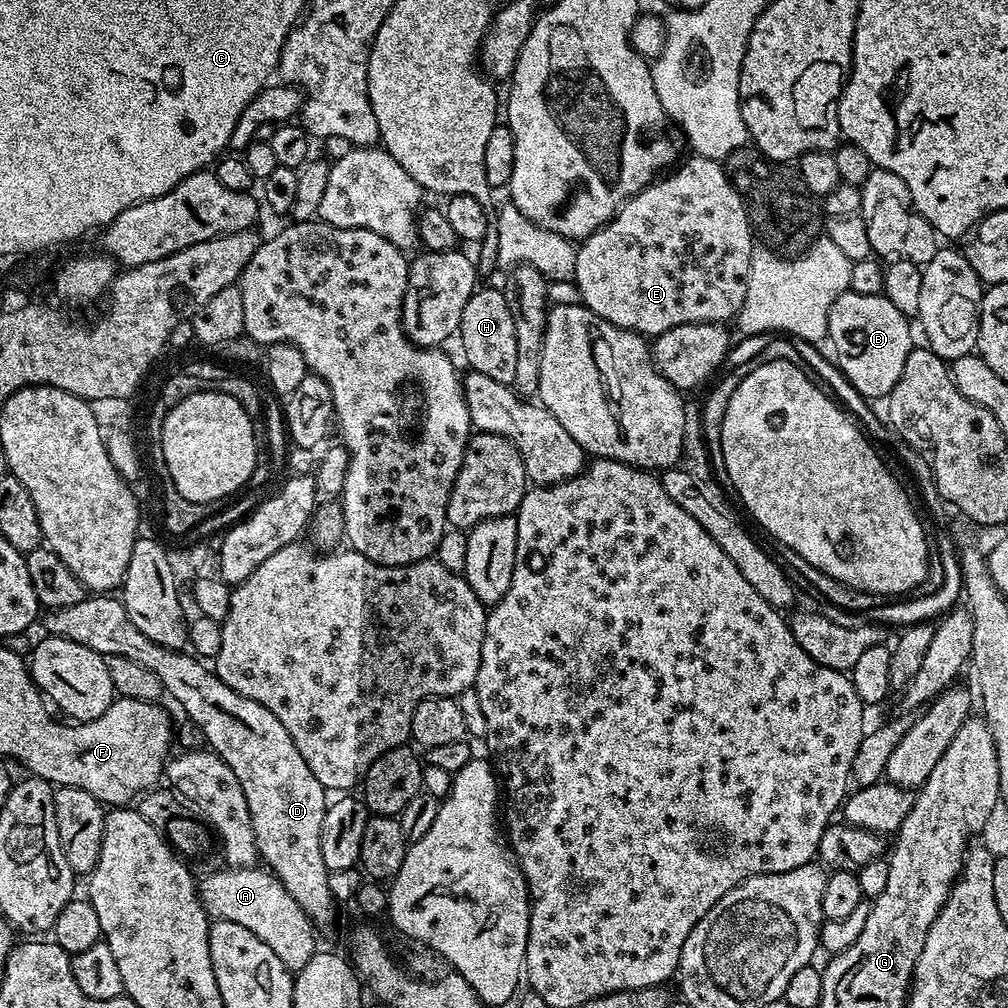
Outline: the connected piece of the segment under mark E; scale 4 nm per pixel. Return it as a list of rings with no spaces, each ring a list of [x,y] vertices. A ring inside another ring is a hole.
[[[693,155],[684,165],[673,167],[663,178],[657,178],[646,185],[637,196],[632,196],[616,211],[608,223],[603,224],[593,236],[579,241],[576,249],[575,284],[580,291],[580,299],[584,307],[589,308],[598,318],[610,322],[619,328],[638,332],[645,338],[661,336],[666,330],[683,324],[724,324],[728,319],[740,316],[740,307],[746,298],[746,286],[750,274],[754,237],[752,227],[748,224],[748,215],[744,209],[744,199],[734,190],[728,181],[728,174],[723,163],[718,160],[707,160],[704,156]]]

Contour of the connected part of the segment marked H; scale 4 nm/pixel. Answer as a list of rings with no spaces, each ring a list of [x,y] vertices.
[[[477,287],[462,310],[462,322],[458,341],[464,347],[467,367],[478,374],[487,374],[494,382],[511,386],[514,382],[514,361],[517,359],[517,339],[515,337],[514,314],[499,287]]]

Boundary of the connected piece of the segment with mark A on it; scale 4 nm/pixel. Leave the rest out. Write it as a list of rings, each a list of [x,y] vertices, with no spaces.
[[[223,867],[202,880],[200,904],[205,912],[209,917],[238,922],[238,926],[246,926],[250,934],[262,938],[262,942],[266,942],[266,946],[270,946],[270,950],[274,950],[274,954],[282,958],[289,972],[293,974],[300,972],[302,966],[306,966],[306,962],[310,962],[310,958],[318,950],[317,925],[305,914],[302,906],[298,906],[298,902],[290,898],[280,879],[263,867]]]

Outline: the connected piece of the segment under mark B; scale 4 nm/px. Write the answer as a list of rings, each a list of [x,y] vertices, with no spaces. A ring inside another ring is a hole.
[[[847,290],[830,306],[826,340],[827,343],[832,343],[832,348],[836,351],[834,363],[853,384],[858,394],[867,401],[883,401],[894,390],[898,378],[902,378],[902,366],[906,366],[906,358],[914,347],[912,328],[908,324],[911,324],[909,317],[904,316],[902,310],[896,309],[894,302],[890,302],[882,294],[875,296]]]

